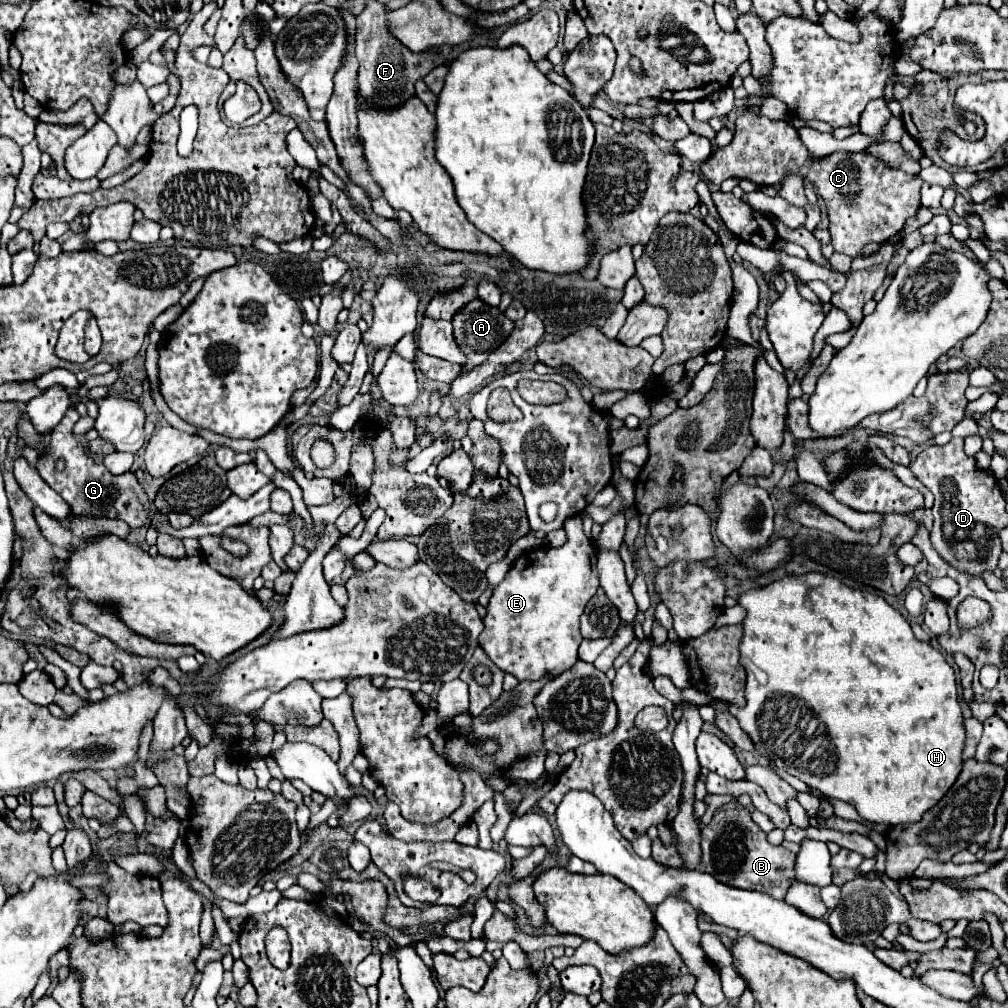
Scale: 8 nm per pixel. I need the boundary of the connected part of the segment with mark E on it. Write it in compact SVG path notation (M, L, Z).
M580 516L568 518L566 524L564 524L564 530L566 530L566 536L568 536L568 540L566 540L564 546L560 546L560 548L554 548L554 546L540 546L540 548L532 554L534 558L530 558L530 562L528 562L524 568L512 566L512 568L508 570L506 578L504 578L504 580L498 584L498 588L494 590L494 594L492 594L492 598L490 598L490 604L488 604L488 614L486 614L486 618L484 618L484 630L482 630L482 634L480 634L480 646L484 648L484 652L490 656L490 660L492 660L500 670L514 674L518 680L540 680L542 676L548 676L548 674L560 674L560 672L572 668L572 666L576 664L576 660L578 660L578 646L580 646L580 642L582 642L582 636L580 636L580 630L578 630L578 628L580 628L578 618L580 618L580 614L584 612L584 606L588 604L588 600L590 600L590 598L596 594L596 590L598 590L596 548L592 548L590 538L584 534Z

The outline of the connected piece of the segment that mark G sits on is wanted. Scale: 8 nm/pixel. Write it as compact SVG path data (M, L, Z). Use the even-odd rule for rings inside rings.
M68 410L66 416L60 420L60 424L52 430L50 446L36 464L40 476L70 504L74 514L120 518L130 528L144 526L148 520L148 508L150 508L150 500L148 500L144 488L138 484L132 470L124 472L120 476L114 476L104 468L102 462L96 462L94 458L86 456L82 444L72 434L72 426L76 424L78 418L80 416L76 410ZM58 458L62 458L66 462L66 468L62 472L56 472L56 468L54 468L54 462Z

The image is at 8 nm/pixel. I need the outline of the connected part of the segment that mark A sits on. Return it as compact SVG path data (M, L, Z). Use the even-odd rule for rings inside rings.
M478 296L466 306L462 306L458 314L454 314L452 326L454 326L454 338L460 350L466 354L466 366L462 366L462 374L468 374L474 366L486 362L490 352L510 336L510 330L514 330L514 322L508 320L500 308L486 306L486 302L482 302Z

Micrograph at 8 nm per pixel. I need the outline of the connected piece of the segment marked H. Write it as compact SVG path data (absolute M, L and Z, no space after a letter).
M806 572L800 576L784 576L762 588L744 592L738 598L738 604L746 610L746 618L742 622L744 640L740 642L740 664L744 666L748 680L746 680L746 706L738 708L730 705L730 712L738 718L740 728L752 738L758 752L772 758L776 768L796 776L798 780L820 790L822 794L852 804L858 810L858 814L870 822L884 826L918 822L922 814L948 792L948 788L954 784L954 780L962 770L960 756L964 748L962 710L958 704L954 670L944 660L944 656L930 644L916 640L908 620L898 610L894 610L882 596L850 588L830 574Z

